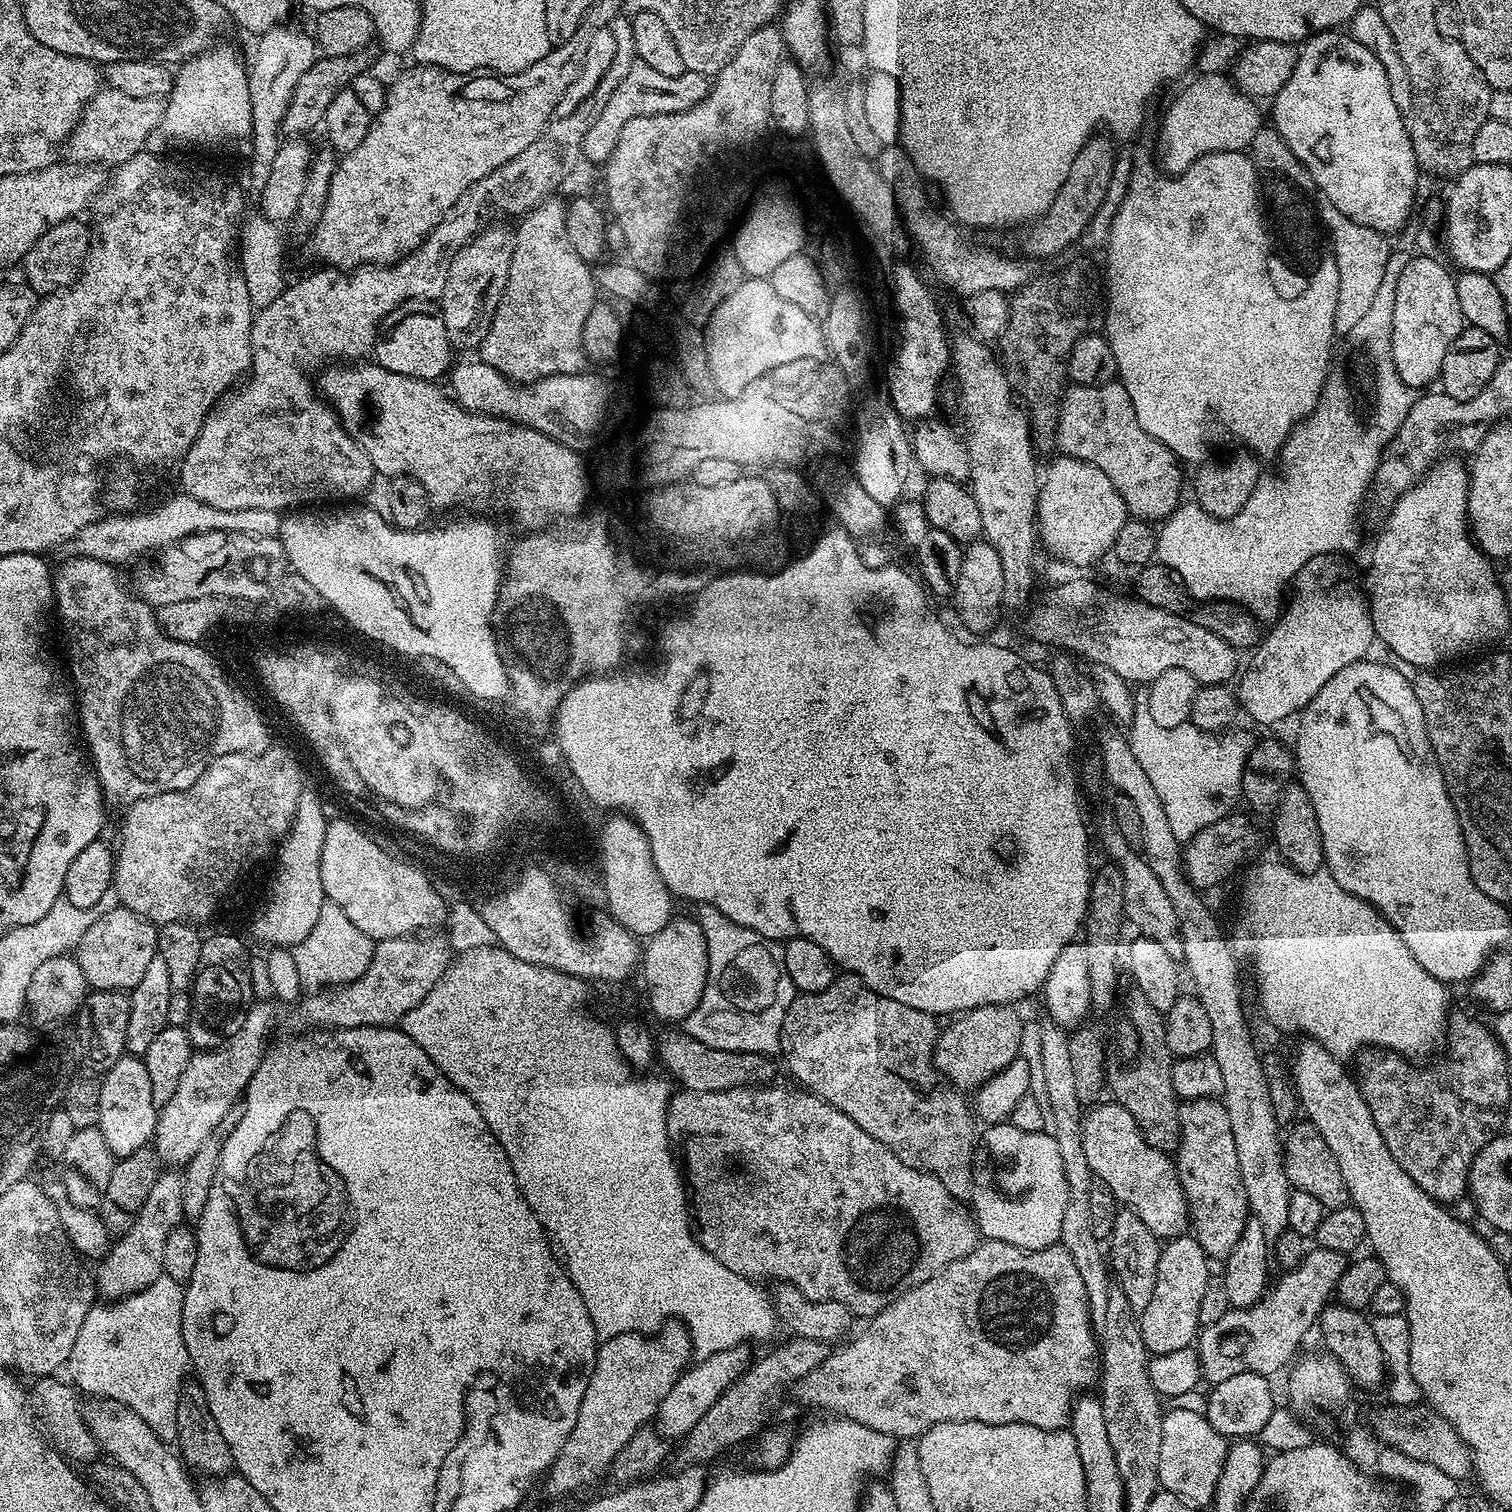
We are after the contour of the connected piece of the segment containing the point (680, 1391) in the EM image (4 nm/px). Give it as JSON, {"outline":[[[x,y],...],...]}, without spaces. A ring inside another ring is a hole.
{"outline":[[[744,1346],[727,1348],[715,1352],[712,1356],[703,1357],[696,1362],[700,1364],[693,1363],[678,1378],[678,1382],[670,1386],[670,1394],[666,1394],[666,1398],[660,1400],[660,1411],[654,1420],[655,1431],[672,1442],[678,1436],[687,1437],[688,1433],[694,1430],[698,1418],[702,1418],[702,1414],[706,1414],[706,1410],[710,1410],[714,1402],[718,1402],[720,1395],[748,1369],[750,1363],[748,1350]]]}

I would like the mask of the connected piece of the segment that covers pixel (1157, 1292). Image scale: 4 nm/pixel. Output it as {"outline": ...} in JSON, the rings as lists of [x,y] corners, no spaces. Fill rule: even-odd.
{"outline":[[[1191,1234],[1176,1236],[1160,1249],[1156,1285],[1146,1310],[1139,1313],[1138,1323],[1142,1330],[1142,1342],[1152,1356],[1170,1354],[1173,1350],[1193,1347],[1202,1325],[1198,1318],[1198,1306],[1210,1279],[1208,1255],[1198,1246]]]}

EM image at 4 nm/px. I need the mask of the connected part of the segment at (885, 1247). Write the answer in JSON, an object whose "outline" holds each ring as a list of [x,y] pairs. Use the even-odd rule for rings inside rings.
{"outline":[[[768,1082],[763,1086],[745,1086],[730,1090],[713,1092],[689,1092],[680,1090],[669,1099],[666,1114],[666,1130],[669,1137],[678,1145],[678,1152],[684,1155],[682,1172],[686,1177],[686,1188],[690,1193],[690,1216],[694,1221],[694,1235],[698,1243],[726,1270],[734,1270],[742,1278],[753,1282],[760,1279],[772,1280],[782,1284],[793,1284],[808,1300],[833,1300],[842,1302],[852,1311],[853,1317],[871,1318],[877,1316],[890,1302],[909,1292],[914,1286],[926,1282],[935,1272],[940,1272],[950,1262],[966,1258],[981,1243],[982,1237],[976,1226],[976,1217],[967,1203],[958,1201],[937,1176],[906,1166],[882,1142],[870,1138],[842,1110],[830,1106],[820,1096],[814,1095],[799,1086],[783,1088],[777,1082]]]}

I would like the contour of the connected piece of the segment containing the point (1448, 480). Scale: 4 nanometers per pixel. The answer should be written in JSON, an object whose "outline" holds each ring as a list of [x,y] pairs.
{"outline":[[[1441,458],[1413,484],[1412,489],[1406,494],[1397,498],[1387,513],[1388,521],[1384,524],[1384,529],[1380,532],[1380,537],[1376,540],[1376,545],[1372,548],[1372,561],[1368,564],[1368,588],[1366,584],[1366,597],[1368,606],[1371,608],[1373,630],[1375,639],[1381,644],[1384,643],[1394,655],[1400,660],[1405,660],[1408,664],[1413,664],[1416,670],[1432,670],[1443,660],[1452,660],[1455,656],[1460,656],[1463,652],[1472,652],[1475,648],[1480,648],[1483,644],[1492,644],[1495,640],[1500,640],[1508,632],[1508,604],[1506,593],[1501,581],[1496,580],[1496,572],[1493,561],[1484,555],[1483,550],[1476,545],[1470,531],[1468,523],[1468,474],[1469,469],[1460,460],[1448,460]]]}

